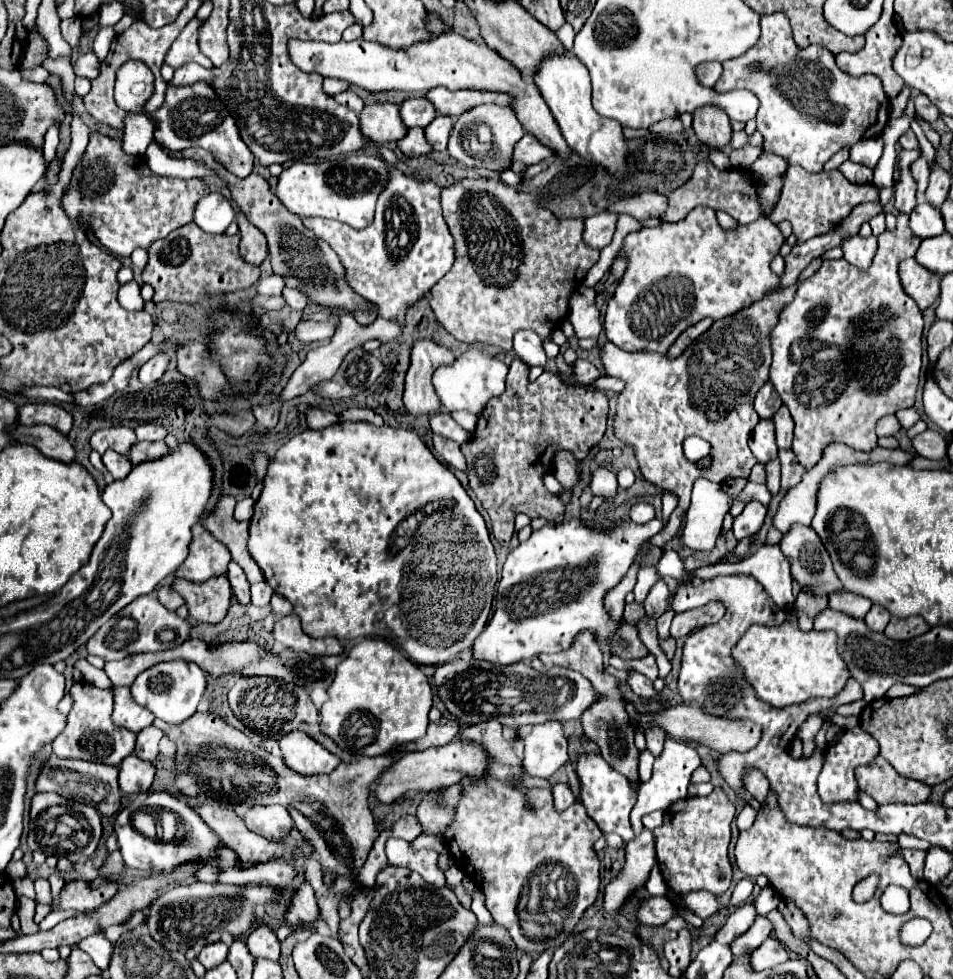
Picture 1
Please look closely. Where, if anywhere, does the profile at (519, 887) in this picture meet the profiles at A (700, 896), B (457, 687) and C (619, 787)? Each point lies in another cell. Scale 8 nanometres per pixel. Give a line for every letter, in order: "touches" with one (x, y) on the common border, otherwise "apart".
A: apart
B: touches (490, 718)
C: touches (591, 818)

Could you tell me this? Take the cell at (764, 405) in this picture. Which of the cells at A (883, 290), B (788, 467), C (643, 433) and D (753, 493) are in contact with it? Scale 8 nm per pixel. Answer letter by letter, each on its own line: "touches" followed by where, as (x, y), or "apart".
A: touches (776, 391)
B: apart
C: touches (753, 401)
D: apart

